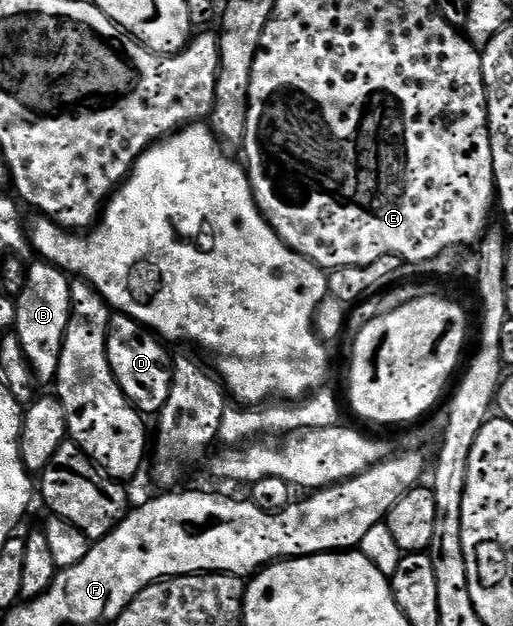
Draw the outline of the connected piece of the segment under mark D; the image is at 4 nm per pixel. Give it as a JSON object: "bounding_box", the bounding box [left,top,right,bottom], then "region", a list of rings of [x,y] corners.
{"bounding_box":[107,313,173,417],"region":[[[117,313],[109,320],[107,361],[111,365],[111,373],[115,373],[119,389],[123,389],[125,396],[145,417],[156,416],[167,401],[167,393],[171,393],[173,380],[171,351],[164,346],[168,347],[148,327],[137,323],[130,315]]]}

